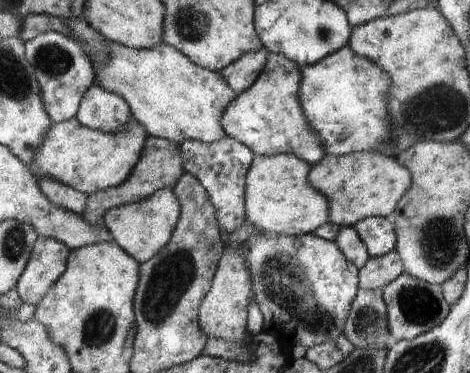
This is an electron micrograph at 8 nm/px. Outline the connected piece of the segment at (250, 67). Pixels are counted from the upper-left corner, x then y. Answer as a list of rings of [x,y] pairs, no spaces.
[[[263,47],[260,51],[246,54],[235,63],[225,67],[220,74],[236,94],[244,93],[255,85],[264,71],[268,51]]]

